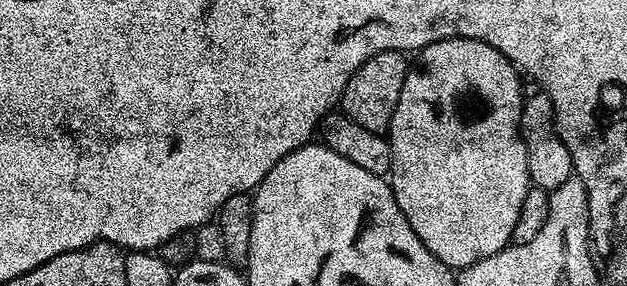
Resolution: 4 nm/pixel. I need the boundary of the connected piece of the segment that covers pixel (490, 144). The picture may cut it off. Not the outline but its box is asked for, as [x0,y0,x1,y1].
[387,39,531,269]

